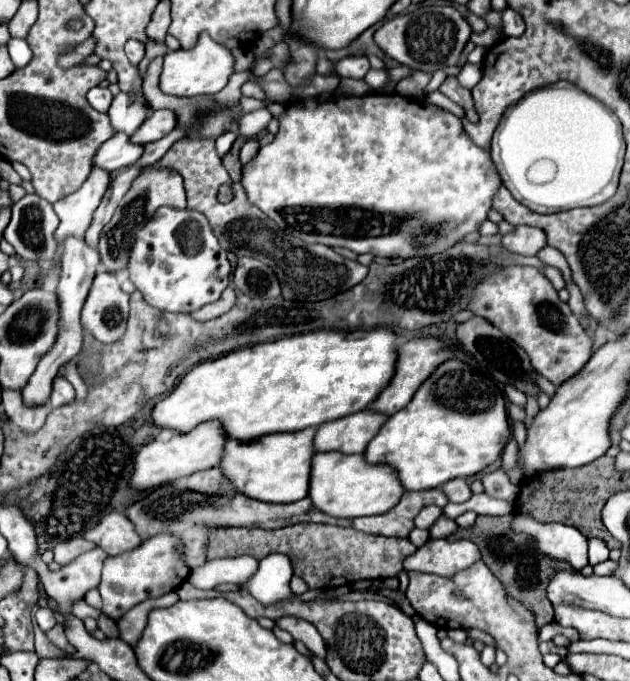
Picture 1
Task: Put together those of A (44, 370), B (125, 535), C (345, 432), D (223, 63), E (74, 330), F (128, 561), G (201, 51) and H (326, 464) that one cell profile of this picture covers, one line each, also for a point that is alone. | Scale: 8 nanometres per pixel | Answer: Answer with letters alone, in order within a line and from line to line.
A E
B
C
D G
F
H

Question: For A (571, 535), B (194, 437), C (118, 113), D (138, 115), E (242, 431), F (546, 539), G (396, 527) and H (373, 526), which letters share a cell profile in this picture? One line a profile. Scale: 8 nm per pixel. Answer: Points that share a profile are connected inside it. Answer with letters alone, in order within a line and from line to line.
A F
B
C D
E
G H

